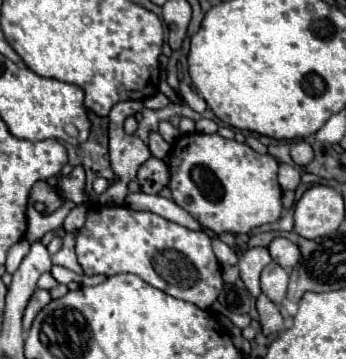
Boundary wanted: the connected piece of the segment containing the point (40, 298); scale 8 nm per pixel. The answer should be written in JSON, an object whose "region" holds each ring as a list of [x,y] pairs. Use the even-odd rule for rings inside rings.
{"region":[[[35,290],[35,294],[31,296],[31,300],[29,300],[27,308],[25,308],[25,316],[23,316],[23,330],[25,330],[25,332],[31,328],[31,322],[33,322],[33,318],[35,318],[35,314],[37,314],[43,306],[47,306],[49,302],[51,302],[51,294],[49,294],[47,290]]]}

